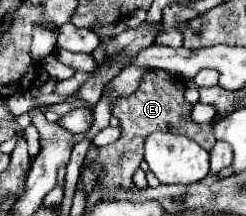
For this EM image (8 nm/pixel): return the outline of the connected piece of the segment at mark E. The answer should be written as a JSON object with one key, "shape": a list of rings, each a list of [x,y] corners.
{"shape":[[[149,70],[149,74],[145,74],[145,78],[141,78],[141,86],[129,98],[117,98],[113,102],[111,110],[117,112],[123,134],[115,144],[99,148],[99,158],[95,160],[95,164],[87,166],[85,172],[83,172],[83,190],[89,190],[91,186],[95,186],[97,184],[95,180],[101,180],[101,186],[105,186],[107,190],[131,188],[133,186],[131,176],[143,160],[145,140],[151,132],[157,132],[157,130],[185,134],[191,140],[195,140],[201,148],[211,150],[213,144],[215,144],[213,122],[195,124],[191,120],[193,106],[183,98],[183,90],[185,90],[183,78],[179,78],[179,76],[175,78],[165,70]]]}

